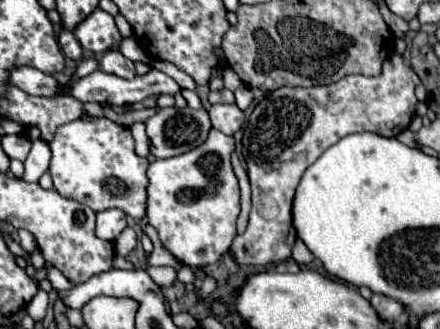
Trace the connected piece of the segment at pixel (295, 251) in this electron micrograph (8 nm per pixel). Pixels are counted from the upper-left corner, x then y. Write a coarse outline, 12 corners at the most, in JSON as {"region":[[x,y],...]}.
{"region":[[298,239],[292,247],[292,259],[298,265],[314,261],[312,251]]}

